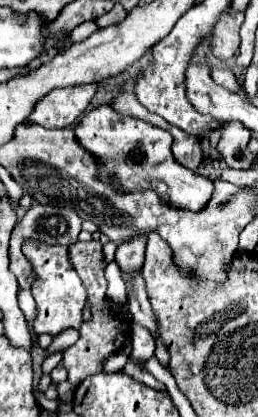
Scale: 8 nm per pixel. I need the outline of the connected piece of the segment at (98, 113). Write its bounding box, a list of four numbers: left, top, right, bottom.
[75,106,213,212]

